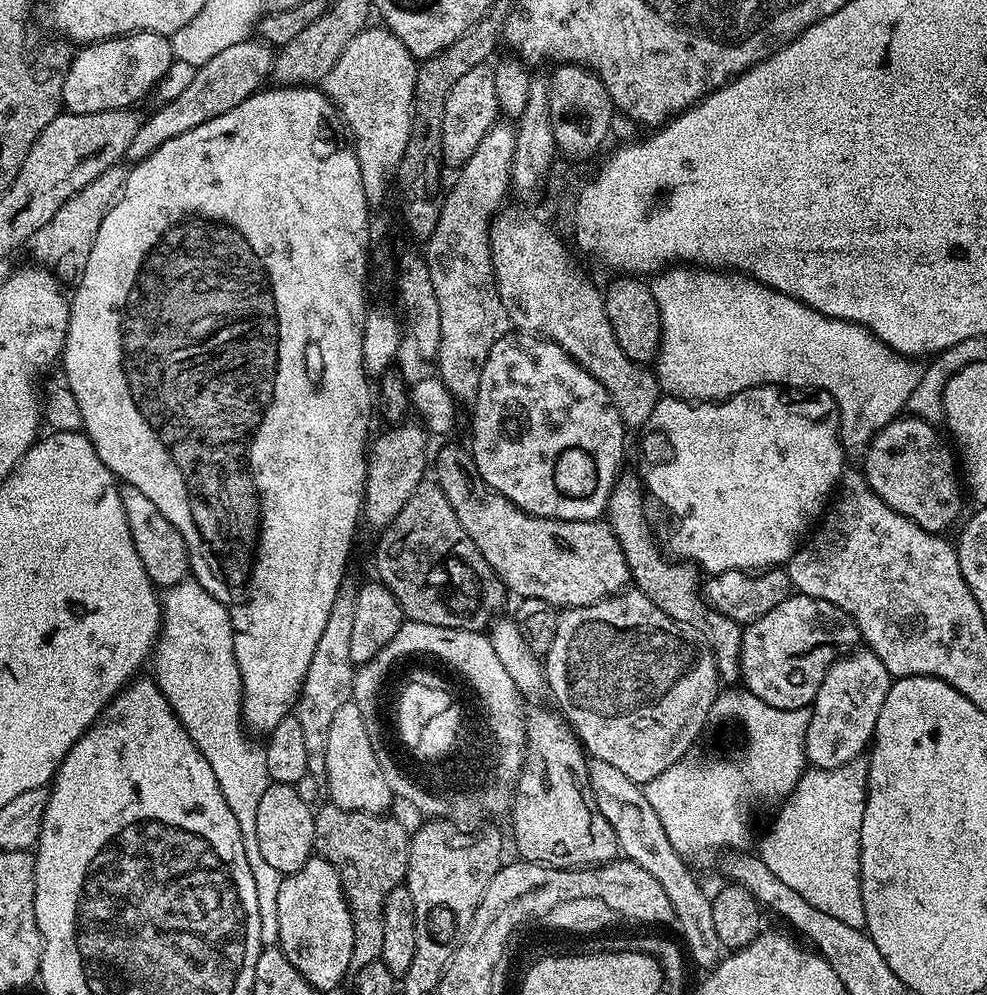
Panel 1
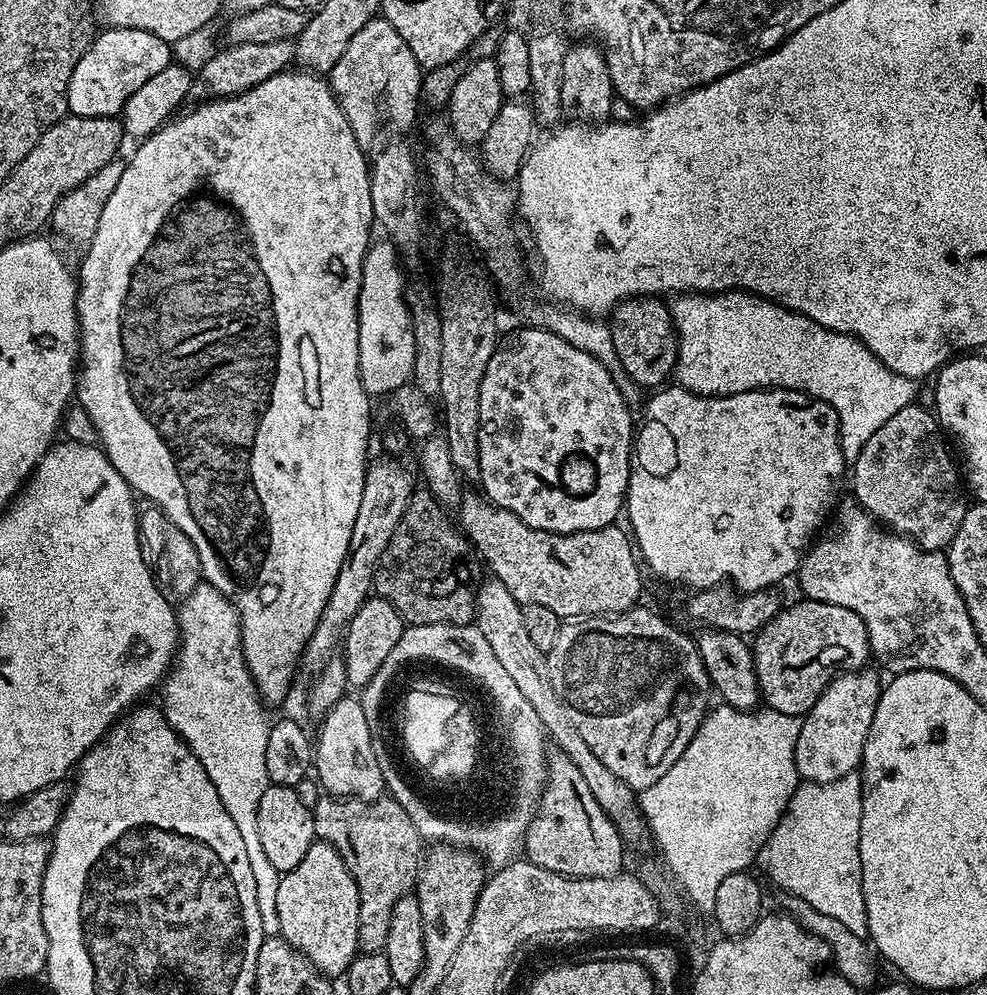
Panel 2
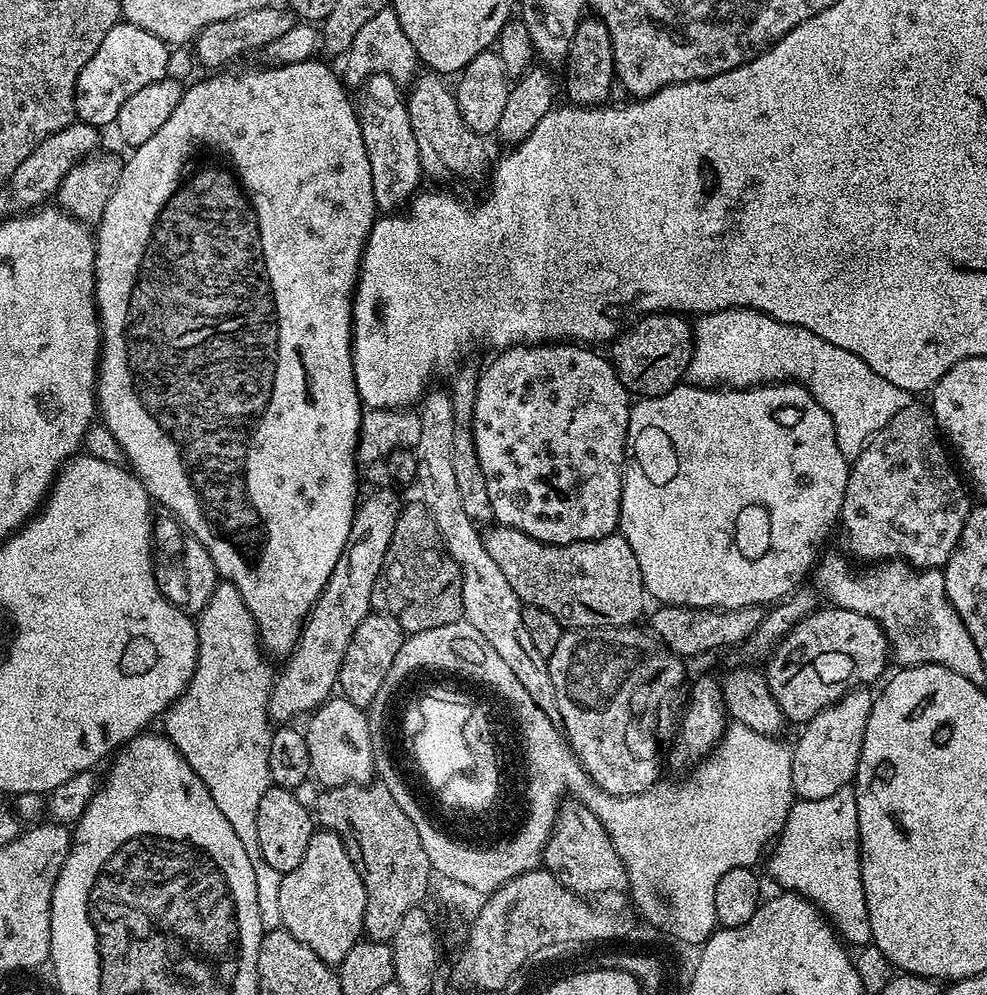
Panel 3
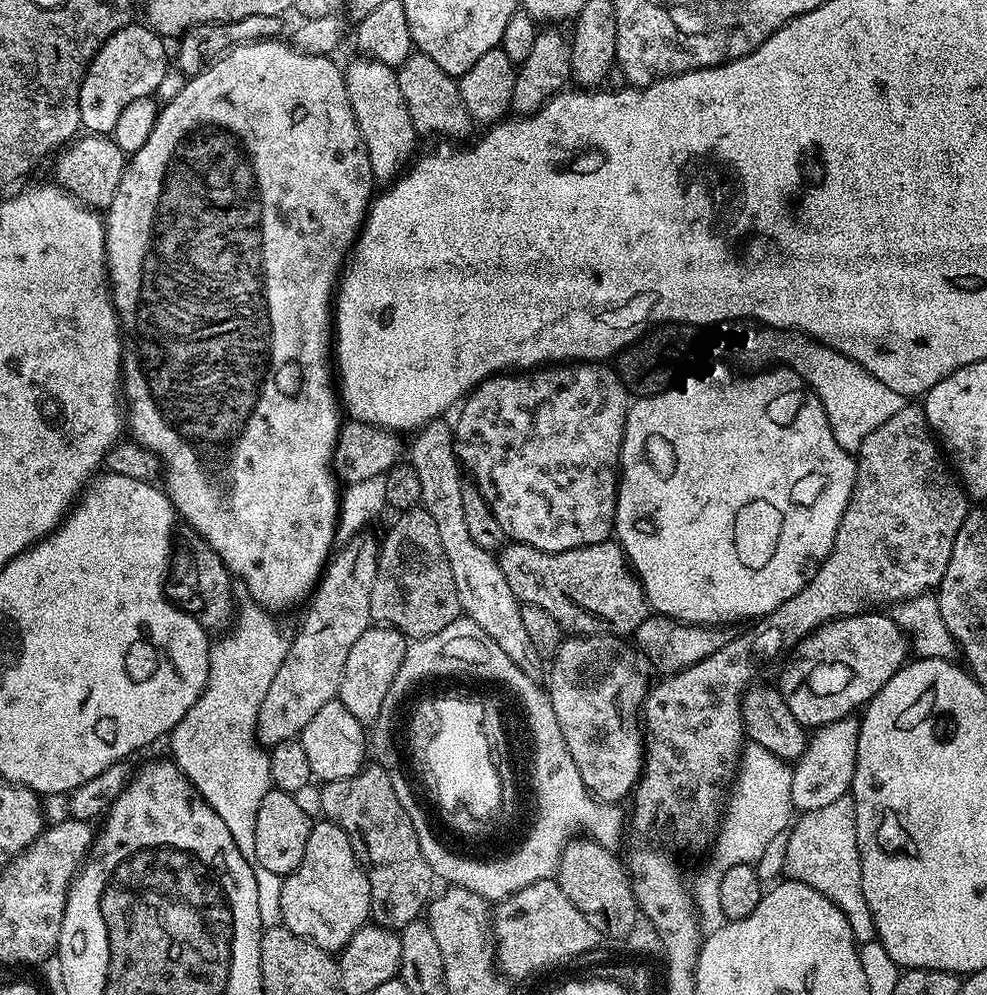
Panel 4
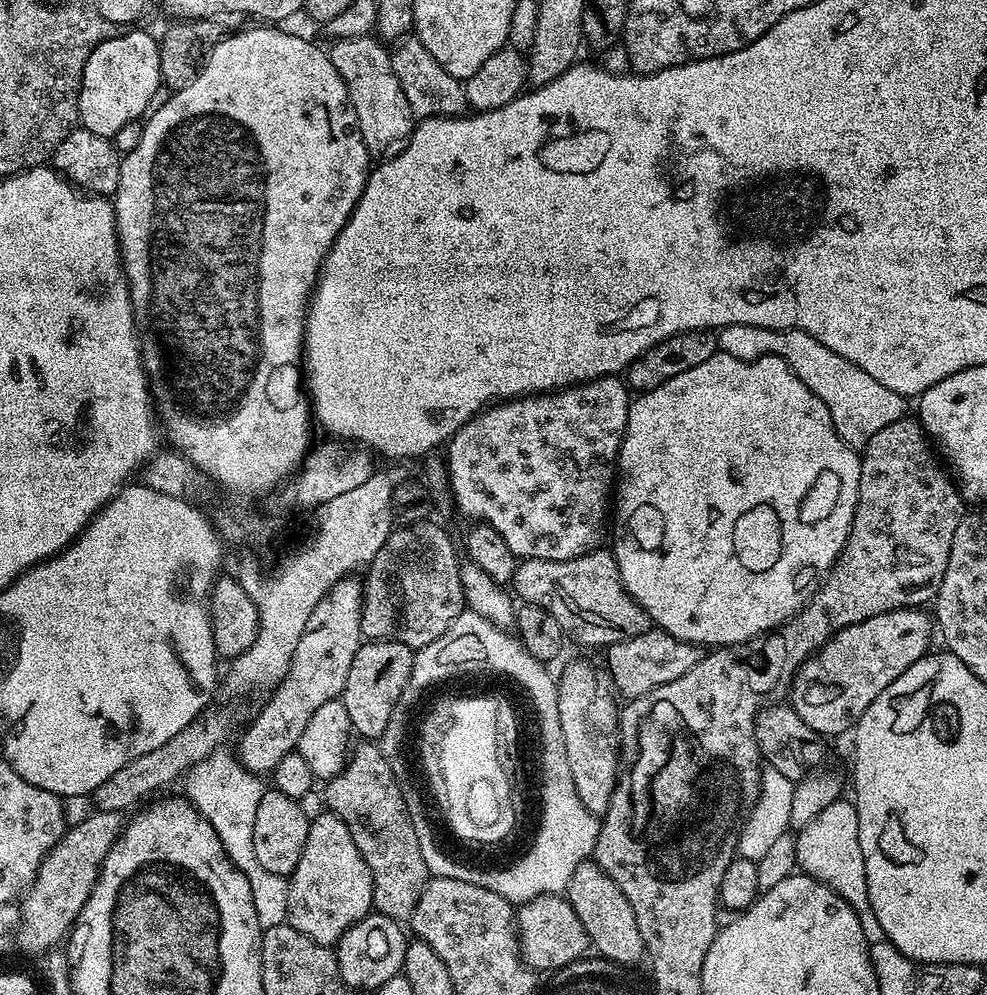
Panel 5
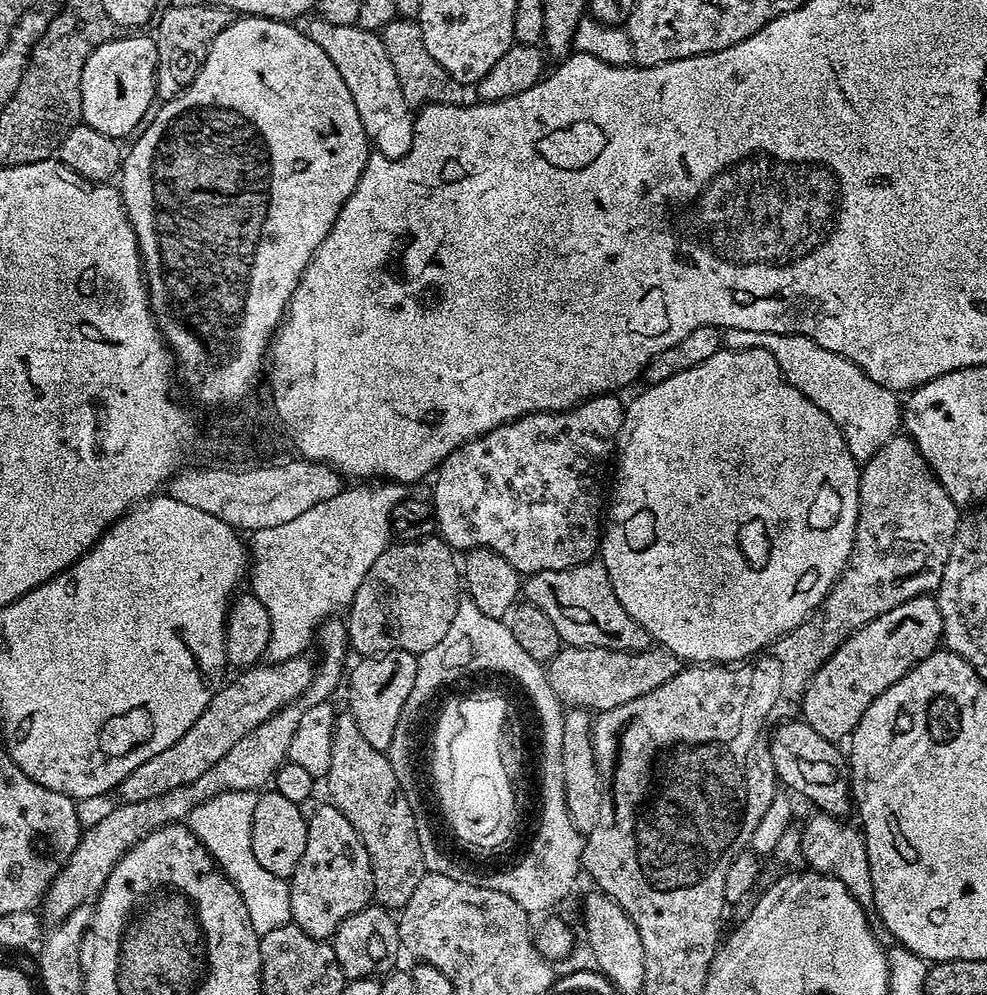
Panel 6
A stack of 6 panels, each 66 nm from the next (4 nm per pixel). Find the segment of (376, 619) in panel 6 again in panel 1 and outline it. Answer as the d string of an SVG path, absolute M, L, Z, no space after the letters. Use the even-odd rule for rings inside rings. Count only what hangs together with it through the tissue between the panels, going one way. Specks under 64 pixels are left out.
M425 482L414 490L410 502L398 510L398 518L379 533L380 541L376 544L376 572L379 583L387 586L390 594L398 598L408 620L426 622L430 626L446 626L454 630L484 632L497 619L500 607L504 604L506 589L496 577L496 571L489 566L486 558L480 556L478 546L470 542L462 522L454 514L450 502L443 490L435 482Z

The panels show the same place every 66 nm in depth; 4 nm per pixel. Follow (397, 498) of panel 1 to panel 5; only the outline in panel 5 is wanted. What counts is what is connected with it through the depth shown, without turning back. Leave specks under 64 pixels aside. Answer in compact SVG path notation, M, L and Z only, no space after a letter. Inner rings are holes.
M349 574L344 579L338 581L331 590L322 598L322 602L318 602L318 606L314 606L314 614L310 614L310 619L306 622L306 630L302 634L302 638L298 641L298 647L294 650L294 658L290 662L290 670L283 676L279 684L271 689L268 701L260 708L260 713L253 718L248 724L248 729L240 736L240 752L238 751L238 759L249 772L257 774L270 774L274 770L274 766L278 766L278 762L282 762L282 758L286 758L286 754L297 751L300 747L300 739L302 738L302 730L306 730L306 722L310 722L310 718L314 715L314 710L318 710L318 706L326 706L326 702L343 697L344 687L346 686L346 678L350 675L350 666L354 663L354 654L358 654L362 643L362 602L364 601L364 585L359 579L355 580L355 575Z

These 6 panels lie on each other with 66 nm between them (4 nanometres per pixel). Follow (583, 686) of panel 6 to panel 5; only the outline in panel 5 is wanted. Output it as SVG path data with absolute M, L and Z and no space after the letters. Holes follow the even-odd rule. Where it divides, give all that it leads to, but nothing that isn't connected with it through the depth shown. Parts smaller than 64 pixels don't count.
M649 630L629 640L607 645L606 652L612 684L624 695L625 701L638 698L658 686L666 686L666 682L674 682L674 678L682 678L702 655L697 645L681 644L680 640L659 630Z

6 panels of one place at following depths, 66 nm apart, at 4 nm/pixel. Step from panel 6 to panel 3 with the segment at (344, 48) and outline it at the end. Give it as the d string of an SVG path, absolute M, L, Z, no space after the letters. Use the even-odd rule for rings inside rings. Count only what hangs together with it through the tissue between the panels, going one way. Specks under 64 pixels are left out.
M374 74L359 85L354 96L356 117L360 120L366 158L370 158L370 182L374 182L374 202L384 214L403 209L421 187L422 173L418 158L418 141L410 130L410 114L401 85L386 74Z

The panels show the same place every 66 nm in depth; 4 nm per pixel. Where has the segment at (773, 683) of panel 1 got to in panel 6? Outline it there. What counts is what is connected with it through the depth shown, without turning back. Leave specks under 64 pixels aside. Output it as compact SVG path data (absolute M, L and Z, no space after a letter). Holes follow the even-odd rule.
M925 594L894 606L890 614L866 622L830 658L813 674L804 687L804 694L799 701L804 723L808 724L822 738L833 742L847 741L852 731L858 726L862 714L894 682L898 682L916 664L921 664L931 652L941 647L944 635L944 619L936 597Z

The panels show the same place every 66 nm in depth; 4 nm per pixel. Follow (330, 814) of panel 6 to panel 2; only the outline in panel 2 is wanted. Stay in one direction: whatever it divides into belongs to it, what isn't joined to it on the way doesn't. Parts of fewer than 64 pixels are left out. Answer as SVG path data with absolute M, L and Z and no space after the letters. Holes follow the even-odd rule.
M317 839L306 850L306 858L294 866L294 870L283 873L278 882L278 926L280 935L290 946L294 946L315 968L329 978L343 977L350 962L360 952L358 942L358 886L338 850L322 839Z

